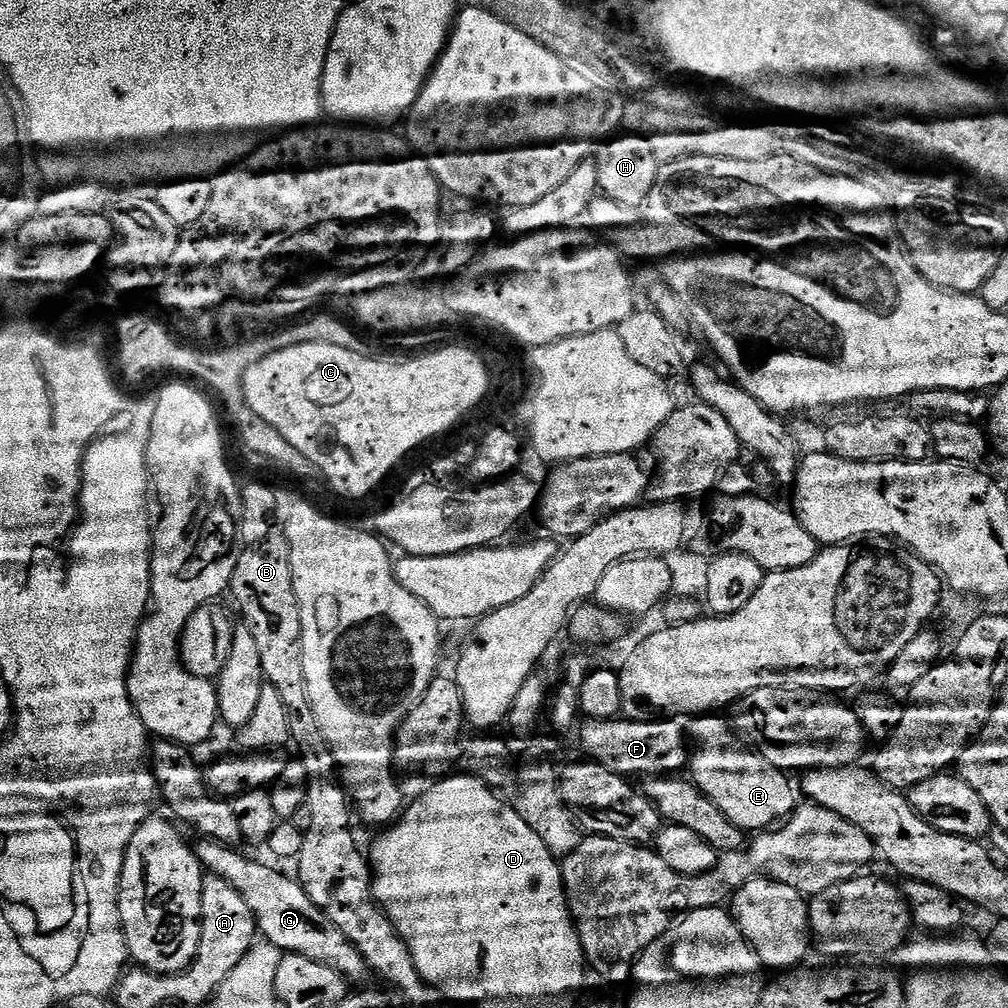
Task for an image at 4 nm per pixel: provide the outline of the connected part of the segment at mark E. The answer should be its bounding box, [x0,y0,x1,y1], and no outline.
[690,714,798,834]

